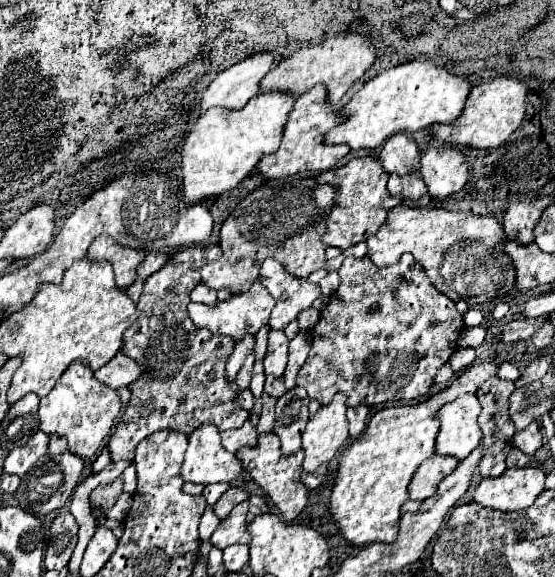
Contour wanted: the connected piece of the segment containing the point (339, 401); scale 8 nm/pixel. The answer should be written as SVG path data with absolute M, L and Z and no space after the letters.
M336 394L336 398L322 406L306 424L306 430L302 434L302 450L306 452L304 458L304 472L314 472L318 466L328 464L336 452L346 444L348 440L348 420L346 420L346 396Z

